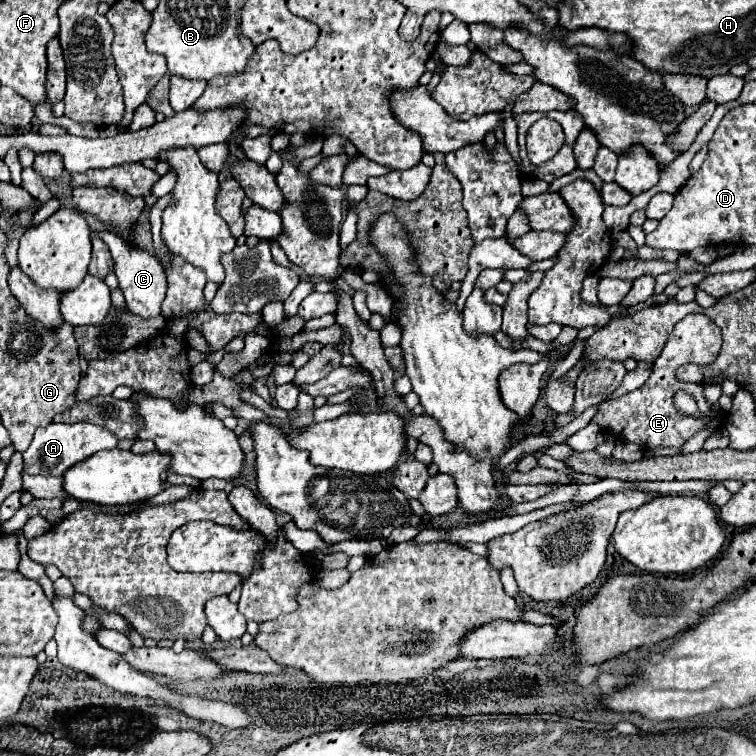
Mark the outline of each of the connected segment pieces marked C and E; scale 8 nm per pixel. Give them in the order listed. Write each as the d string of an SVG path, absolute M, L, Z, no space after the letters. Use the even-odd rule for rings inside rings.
M98 232L98 236L110 248L110 254L114 260L114 274L118 276L118 282L120 282L120 288L124 292L128 308L132 308L132 312L142 316L142 318L160 316L160 306L162 306L162 300L166 294L166 276L164 276L164 268L162 268L160 260L152 252L142 250L142 248L126 242L118 234Z
M702 314L686 316L684 320L680 320L676 324L674 332L670 334L670 338L668 338L668 342L662 350L662 354L656 358L654 370L652 370L650 378L646 380L644 388L638 388L638 390L634 390L634 392L630 392L622 398L604 402L598 408L594 422L598 422L600 428L612 432L614 436L638 444L642 450L652 450L656 446L676 446L676 448L680 448L690 436L694 436L698 430L704 428L704 418L692 418L688 414L682 414L674 406L674 394L678 390L684 390L690 396L694 396L700 414L706 414L710 410L710 406L706 404L706 400L702 396L702 386L680 382L676 378L676 368L682 366L682 364L688 364L688 362L694 362L694 364L714 362L718 352L720 352L720 346L722 346L720 330L710 318L706 318Z

